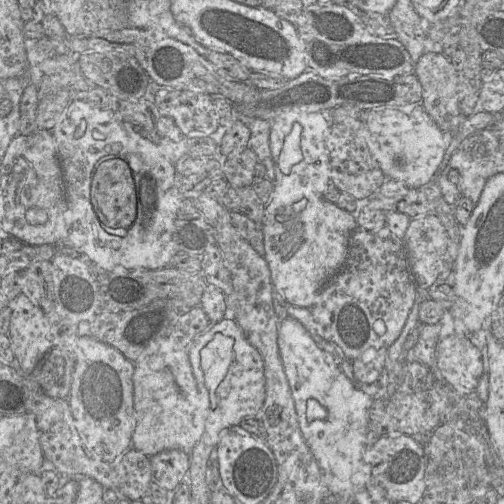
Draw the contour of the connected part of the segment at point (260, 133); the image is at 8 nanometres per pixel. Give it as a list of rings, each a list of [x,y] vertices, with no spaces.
[[[248,118],[251,131],[249,146],[256,153],[259,162],[266,168],[266,177],[275,180],[275,164],[270,150],[271,121],[260,118]]]

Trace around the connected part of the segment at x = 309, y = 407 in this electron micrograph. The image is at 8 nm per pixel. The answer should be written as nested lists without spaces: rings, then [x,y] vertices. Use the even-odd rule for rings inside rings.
[[[287,317],[279,322],[278,347],[301,434],[322,470],[327,491],[339,499],[353,499],[366,488],[364,452],[369,446],[368,409],[374,397],[354,386],[298,320]]]

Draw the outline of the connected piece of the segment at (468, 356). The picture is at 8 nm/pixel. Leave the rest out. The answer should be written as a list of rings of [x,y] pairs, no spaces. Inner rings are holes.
[[[454,333],[438,340],[436,368],[456,391],[473,392],[483,372],[481,352],[466,335]]]

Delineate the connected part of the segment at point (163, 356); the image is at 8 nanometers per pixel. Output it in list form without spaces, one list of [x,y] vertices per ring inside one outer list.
[[[165,337],[152,343],[133,363],[135,426],[132,447],[148,457],[169,449],[191,453],[203,434],[205,419],[187,349],[178,347]]]

